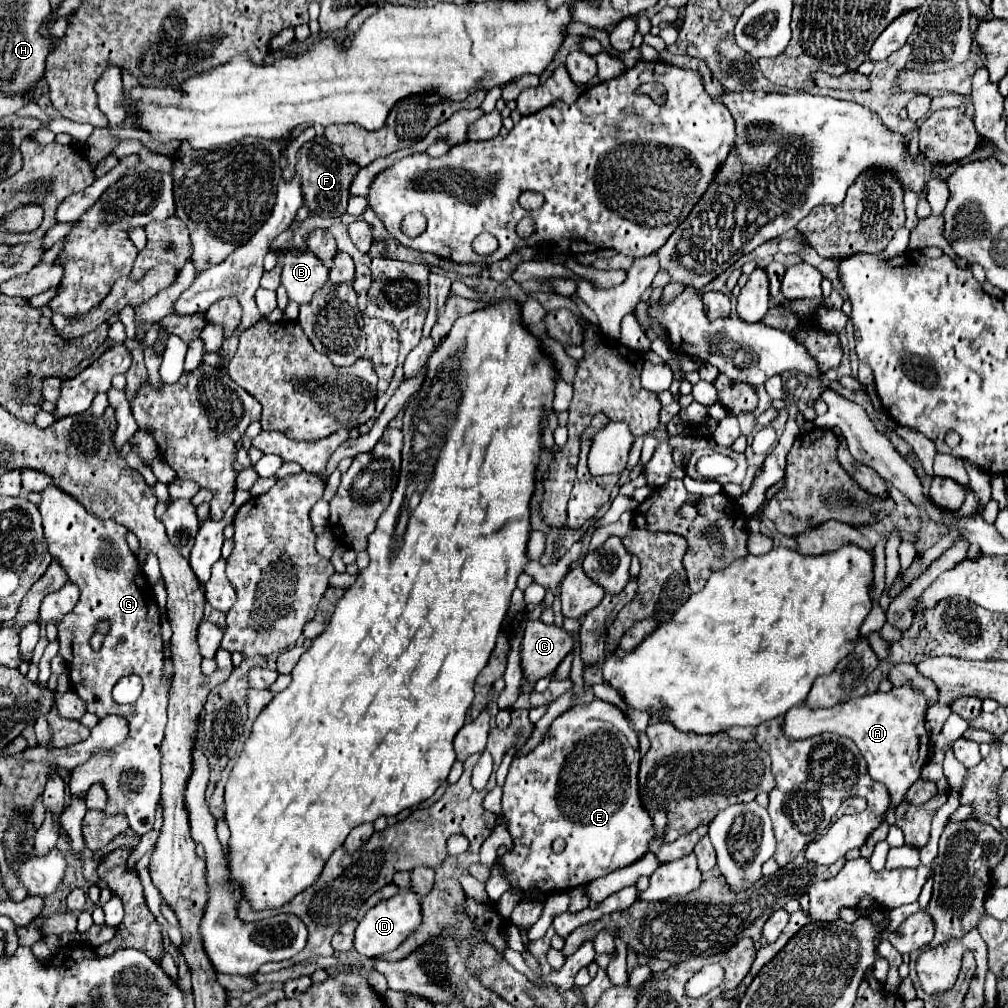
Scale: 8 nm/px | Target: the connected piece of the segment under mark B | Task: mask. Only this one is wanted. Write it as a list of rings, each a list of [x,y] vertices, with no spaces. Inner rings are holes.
[[[283,248],[277,256],[281,262],[281,284],[289,300],[307,304],[313,292],[327,282],[329,268],[313,252],[301,248]]]

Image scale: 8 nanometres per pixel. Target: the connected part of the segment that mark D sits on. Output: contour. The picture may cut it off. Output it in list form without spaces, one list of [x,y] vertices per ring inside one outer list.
[[[401,890],[399,894],[395,894],[393,898],[379,902],[377,906],[373,906],[363,920],[359,922],[357,930],[355,930],[355,940],[353,940],[353,948],[365,956],[365,958],[375,958],[387,952],[393,952],[421,922],[421,910],[419,910],[419,896],[411,894],[411,890]]]

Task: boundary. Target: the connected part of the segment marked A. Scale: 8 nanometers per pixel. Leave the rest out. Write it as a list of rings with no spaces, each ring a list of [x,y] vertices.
[[[911,686],[893,688],[891,692],[873,692],[861,698],[839,702],[831,708],[809,708],[807,704],[793,706],[785,714],[785,736],[801,740],[821,732],[833,732],[851,738],[867,760],[873,780],[887,786],[891,804],[885,814],[889,826],[895,824],[895,810],[903,802],[909,786],[921,776],[921,770],[929,758],[929,734],[925,728],[927,698],[923,692]]]

